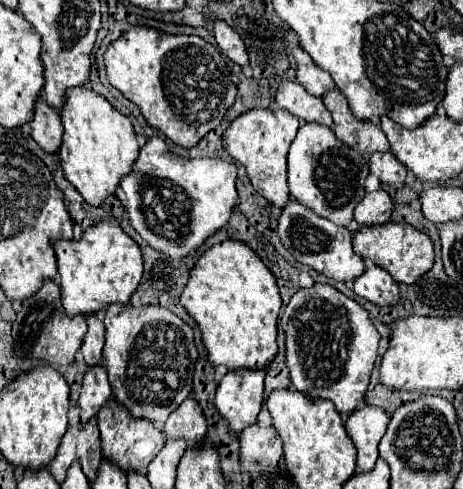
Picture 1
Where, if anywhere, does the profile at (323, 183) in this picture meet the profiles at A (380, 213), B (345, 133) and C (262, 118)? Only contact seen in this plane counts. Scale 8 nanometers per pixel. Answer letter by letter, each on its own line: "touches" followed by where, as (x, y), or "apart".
A: touches (357, 204)
B: touches (347, 145)
C: touches (287, 162)

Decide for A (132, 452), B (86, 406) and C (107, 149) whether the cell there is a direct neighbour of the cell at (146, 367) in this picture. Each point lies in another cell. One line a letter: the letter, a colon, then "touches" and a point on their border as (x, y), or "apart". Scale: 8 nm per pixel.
A: touches (130, 414)
B: touches (108, 379)
C: apart

